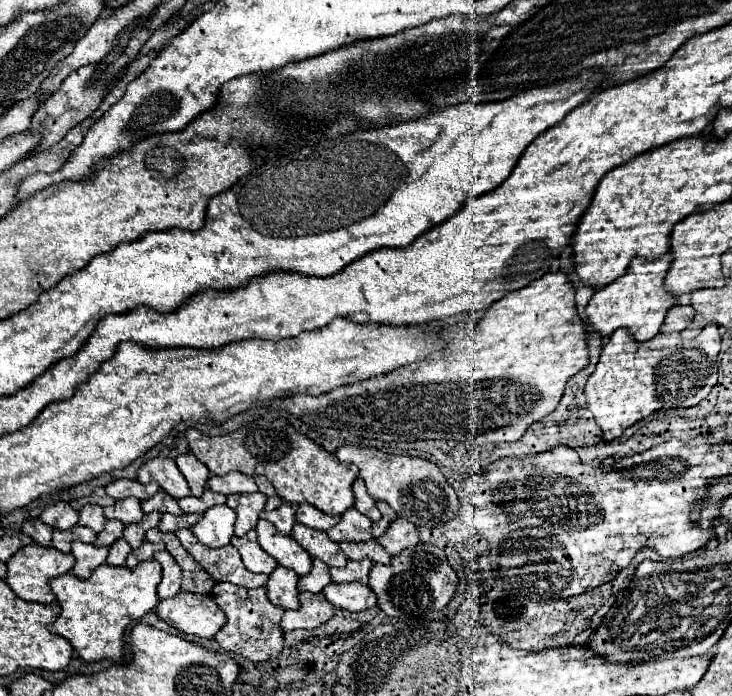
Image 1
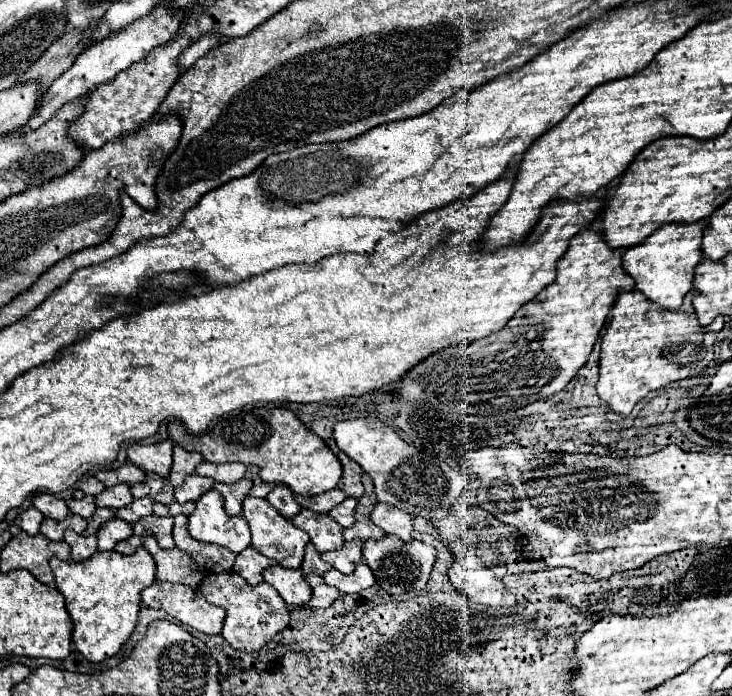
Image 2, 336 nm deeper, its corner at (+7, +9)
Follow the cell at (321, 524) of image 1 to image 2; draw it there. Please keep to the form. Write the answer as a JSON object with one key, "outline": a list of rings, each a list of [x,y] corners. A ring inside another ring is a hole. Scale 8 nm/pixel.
{"outline":[[[335,487],[327,493],[321,493],[321,495],[313,495],[313,497],[301,497],[301,495],[295,495],[295,501],[305,507],[305,509],[311,509],[311,511],[317,511],[317,513],[329,513],[335,505],[339,505],[343,499],[345,499],[345,491],[341,487]]]}

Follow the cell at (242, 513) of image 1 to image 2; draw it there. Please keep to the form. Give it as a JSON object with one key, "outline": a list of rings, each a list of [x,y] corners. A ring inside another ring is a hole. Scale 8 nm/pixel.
{"outline":[[[243,477],[241,481],[235,481],[231,485],[227,485],[227,483],[215,483],[213,487],[225,497],[225,511],[229,515],[241,515],[241,503],[247,497],[251,485],[253,485],[251,479]]]}

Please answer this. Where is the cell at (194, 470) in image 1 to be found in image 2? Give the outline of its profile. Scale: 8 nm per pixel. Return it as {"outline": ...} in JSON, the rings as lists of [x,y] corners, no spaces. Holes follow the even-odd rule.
{"outline":[[[175,445],[173,467],[171,467],[171,473],[169,473],[169,481],[173,483],[173,487],[179,487],[183,483],[183,479],[187,475],[191,475],[201,461],[203,461],[201,453],[191,453],[191,451],[185,451],[183,447]]]}

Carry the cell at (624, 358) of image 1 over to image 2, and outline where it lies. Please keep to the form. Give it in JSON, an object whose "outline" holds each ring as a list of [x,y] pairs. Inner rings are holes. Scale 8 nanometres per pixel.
{"outline":[[[637,289],[619,293],[611,309],[611,323],[601,341],[599,397],[607,401],[615,413],[629,415],[637,401],[649,391],[687,379],[689,365],[677,365],[677,361],[697,361],[697,349],[713,349],[715,331],[715,327],[699,325],[693,311],[661,309]]]}

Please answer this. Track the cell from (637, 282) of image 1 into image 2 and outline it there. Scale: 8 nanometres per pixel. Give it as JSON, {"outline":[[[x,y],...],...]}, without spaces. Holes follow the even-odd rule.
{"outline":[[[707,221],[687,223],[687,225],[665,225],[649,235],[643,243],[627,249],[623,255],[625,271],[635,279],[637,289],[653,303],[669,311],[677,311],[683,303],[683,297],[693,289],[693,269],[703,259],[701,237],[707,227]]]}

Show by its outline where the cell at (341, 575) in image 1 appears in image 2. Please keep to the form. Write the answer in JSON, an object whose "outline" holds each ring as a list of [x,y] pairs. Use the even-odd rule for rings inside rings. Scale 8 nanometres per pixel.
{"outline":[[[351,541],[351,543],[345,543],[343,549],[321,553],[321,557],[323,557],[331,567],[335,567],[335,569],[339,569],[341,573],[349,575],[349,573],[353,573],[355,565],[361,561],[361,549],[363,549],[363,543],[361,543],[361,541]]]}

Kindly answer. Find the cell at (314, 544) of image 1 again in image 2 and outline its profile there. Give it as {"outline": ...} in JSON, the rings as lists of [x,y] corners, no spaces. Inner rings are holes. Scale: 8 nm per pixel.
{"outline":[[[301,509],[293,519],[291,519],[299,529],[307,531],[311,537],[311,543],[319,553],[341,549],[343,547],[343,537],[341,531],[343,527],[337,525],[327,513],[315,513],[309,509]]]}

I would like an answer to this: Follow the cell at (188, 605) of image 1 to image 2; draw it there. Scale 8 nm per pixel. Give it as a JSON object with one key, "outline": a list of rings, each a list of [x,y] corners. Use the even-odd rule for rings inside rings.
{"outline":[[[155,581],[141,591],[145,607],[163,609],[183,625],[189,625],[207,635],[219,635],[225,619],[225,609],[205,601],[199,589],[185,587],[181,583]]]}

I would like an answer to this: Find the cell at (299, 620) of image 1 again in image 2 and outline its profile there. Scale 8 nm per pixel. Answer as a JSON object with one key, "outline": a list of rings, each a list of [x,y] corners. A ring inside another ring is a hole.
{"outline":[[[309,573],[305,579],[307,579],[307,583],[309,583],[311,589],[313,589],[313,597],[309,599],[307,607],[329,607],[329,605],[341,595],[335,587],[327,585],[321,575]]]}

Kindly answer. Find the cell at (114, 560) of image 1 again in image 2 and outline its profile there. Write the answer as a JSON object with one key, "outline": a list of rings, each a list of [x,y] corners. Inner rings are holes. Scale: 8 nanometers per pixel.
{"outline":[[[113,517],[109,519],[105,525],[99,527],[97,531],[97,539],[99,539],[99,551],[111,551],[115,543],[127,539],[129,535],[133,535],[131,531],[131,525]]]}

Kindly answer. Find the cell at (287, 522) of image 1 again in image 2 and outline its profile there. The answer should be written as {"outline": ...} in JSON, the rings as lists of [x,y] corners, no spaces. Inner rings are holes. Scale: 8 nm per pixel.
{"outline":[[[275,485],[275,489],[265,499],[287,519],[291,519],[301,511],[301,505],[297,505],[293,491],[287,485]]]}

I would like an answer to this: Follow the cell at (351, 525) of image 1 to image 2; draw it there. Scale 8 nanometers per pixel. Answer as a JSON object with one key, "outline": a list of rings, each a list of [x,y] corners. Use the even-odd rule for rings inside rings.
{"outline":[[[347,497],[343,503],[339,503],[337,507],[333,507],[333,509],[329,511],[329,515],[331,515],[341,527],[351,527],[351,525],[353,525],[355,505],[357,505],[357,499]]]}

